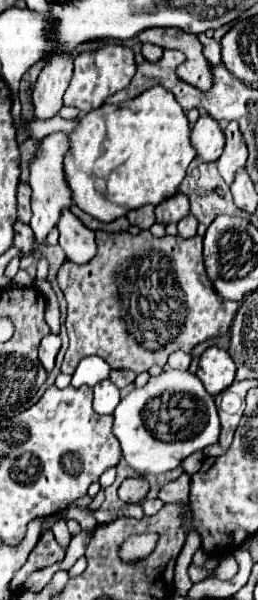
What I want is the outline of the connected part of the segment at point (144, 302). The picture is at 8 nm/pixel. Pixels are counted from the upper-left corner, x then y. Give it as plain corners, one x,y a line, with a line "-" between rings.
95,231
95,237
97,237
97,255
85,263
85,265
77,265
73,261
65,261
61,267
59,267
59,273
57,273
57,283
67,299
67,333
69,333
69,349
65,353
65,359
63,359
63,365
61,365
61,373
73,373
79,365
79,361
87,355
99,355
103,357
113,369
131,369
135,373
143,373
147,369
151,369
153,365
165,365
167,357
181,349
185,353
189,353
197,343
203,343
207,339
215,339
215,337
221,337
221,335
227,335
229,333
229,325
239,309
239,303
235,301
227,301
223,297
219,297
219,293
215,293
215,287
211,285
207,273
205,273
205,263
203,263
203,237
195,235
195,237
189,237
189,239
183,239
183,237
153,237
149,231
141,231
137,235
131,235
129,231
121,231
121,233
105,233
105,231

